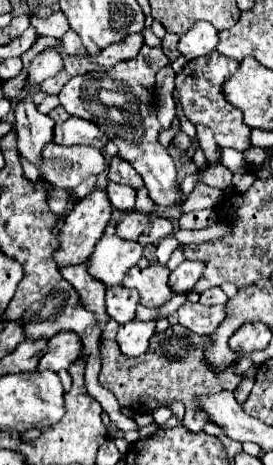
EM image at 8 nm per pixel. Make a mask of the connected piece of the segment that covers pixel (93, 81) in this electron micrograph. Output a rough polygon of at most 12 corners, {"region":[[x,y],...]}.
{"region":[[148,47],[70,79],[60,105],[104,131],[162,207],[186,201],[158,143]]}

